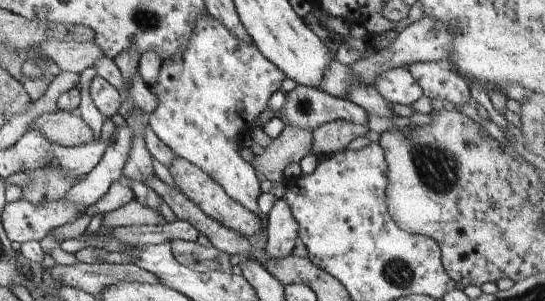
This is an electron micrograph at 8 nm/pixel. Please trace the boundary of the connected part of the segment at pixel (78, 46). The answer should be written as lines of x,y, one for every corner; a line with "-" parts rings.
51,39
39,43
33,49
35,54
51,59
62,72
81,74
105,55
99,47
101,45
97,45
95,41
79,43

